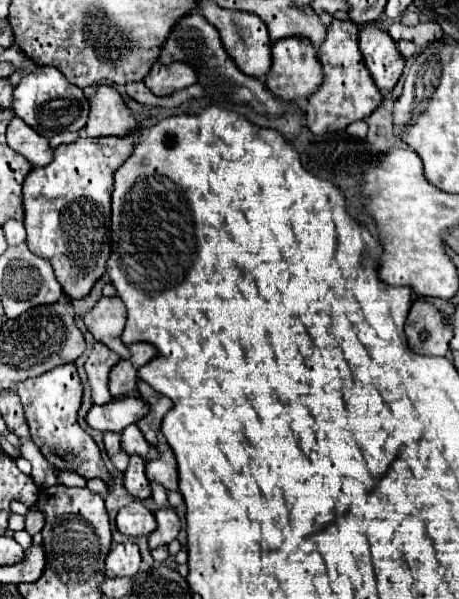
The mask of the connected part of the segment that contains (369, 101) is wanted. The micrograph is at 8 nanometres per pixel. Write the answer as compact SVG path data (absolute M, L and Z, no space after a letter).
M334 20L328 26L328 36L320 48L318 60L324 70L324 84L306 102L306 120L314 135L346 130L348 124L364 120L376 110L376 106L382 102L382 94L378 92L376 84L372 84L372 76L368 76L368 70L364 68L364 60L358 48L358 26L354 22Z

